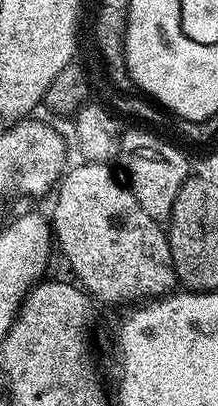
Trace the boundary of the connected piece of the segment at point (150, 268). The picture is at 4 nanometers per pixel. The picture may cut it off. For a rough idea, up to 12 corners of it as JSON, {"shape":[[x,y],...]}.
{"shape":[[109,163],[70,166],[51,226],[96,302],[178,286],[166,228]]}

